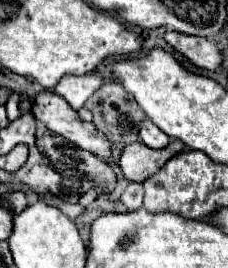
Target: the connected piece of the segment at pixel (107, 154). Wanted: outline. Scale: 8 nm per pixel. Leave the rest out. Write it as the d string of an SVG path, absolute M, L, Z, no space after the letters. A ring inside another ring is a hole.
M39 92L33 104L33 116L45 124L53 134L61 134L75 146L93 152L105 162L117 162L113 154L113 144L95 128L93 122L81 120L81 116L57 94Z

